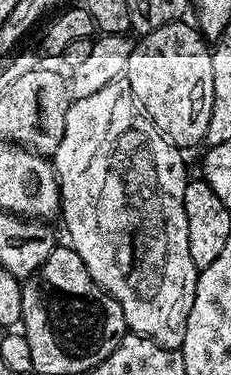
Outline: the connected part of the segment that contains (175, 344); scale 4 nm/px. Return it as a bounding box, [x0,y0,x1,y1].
[51,77,197,350]

